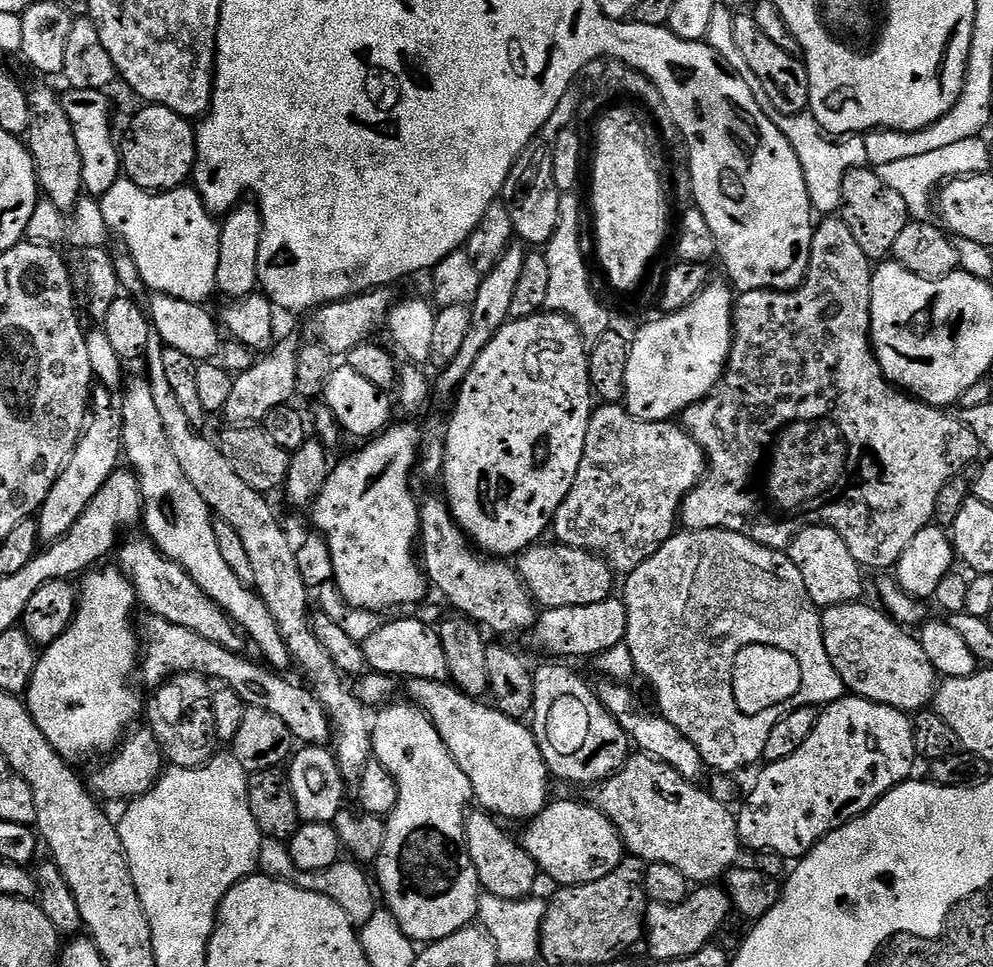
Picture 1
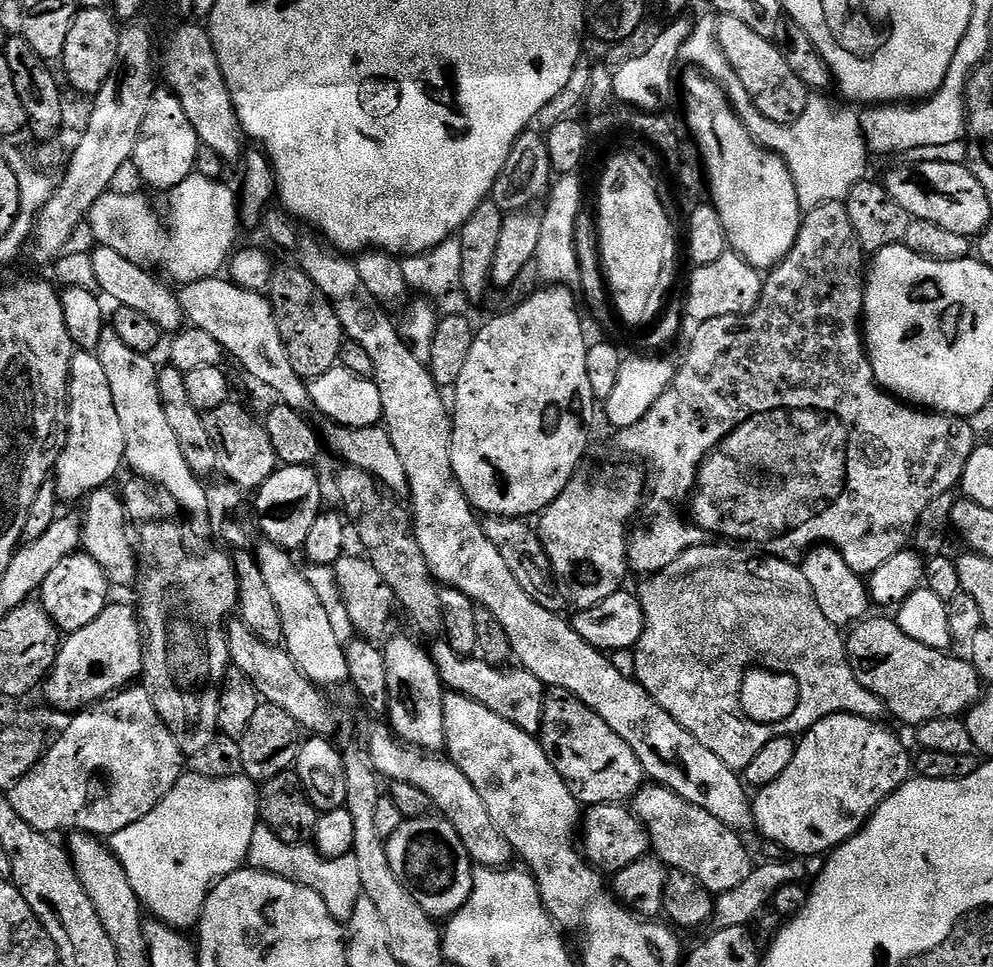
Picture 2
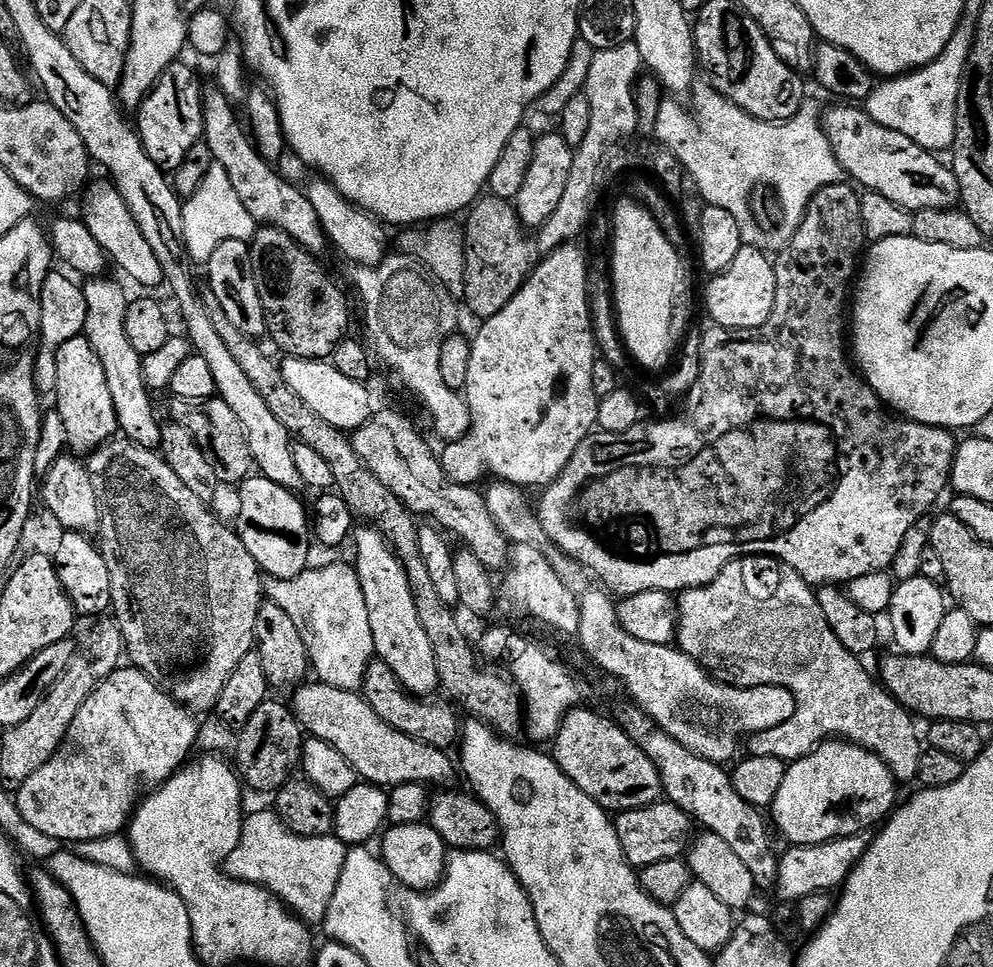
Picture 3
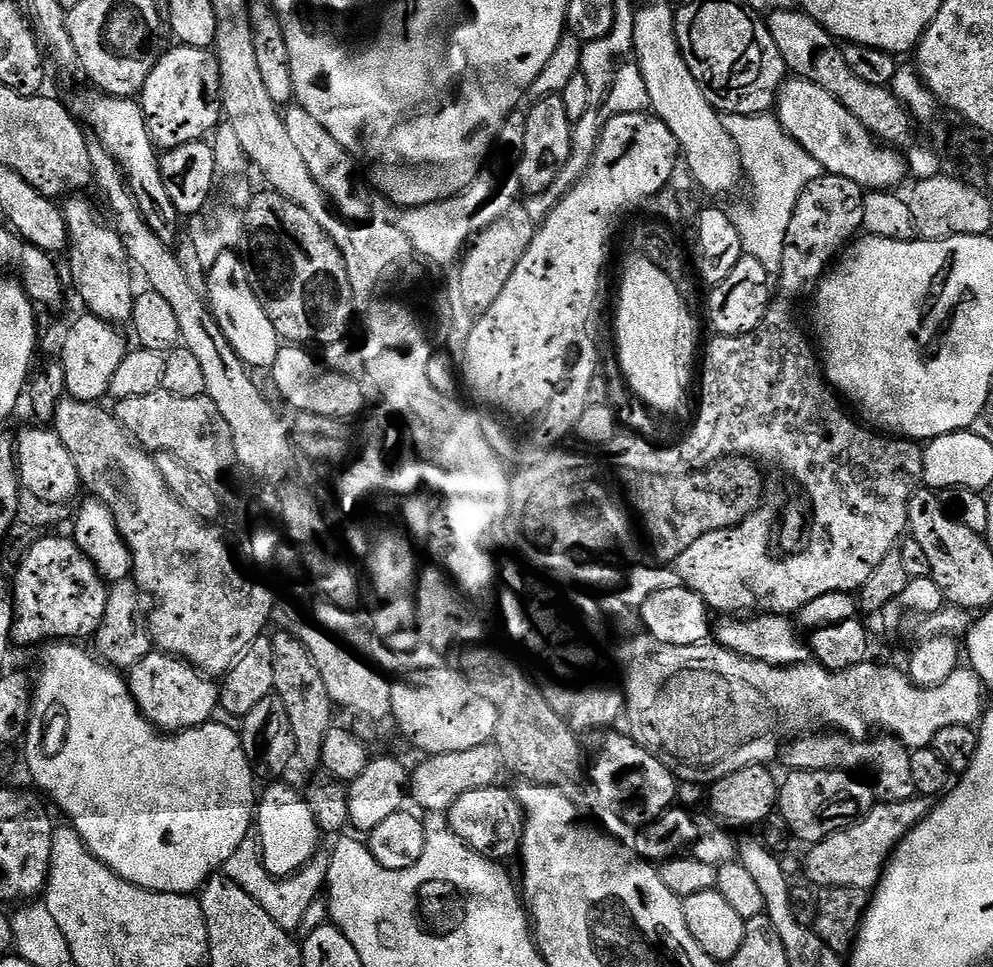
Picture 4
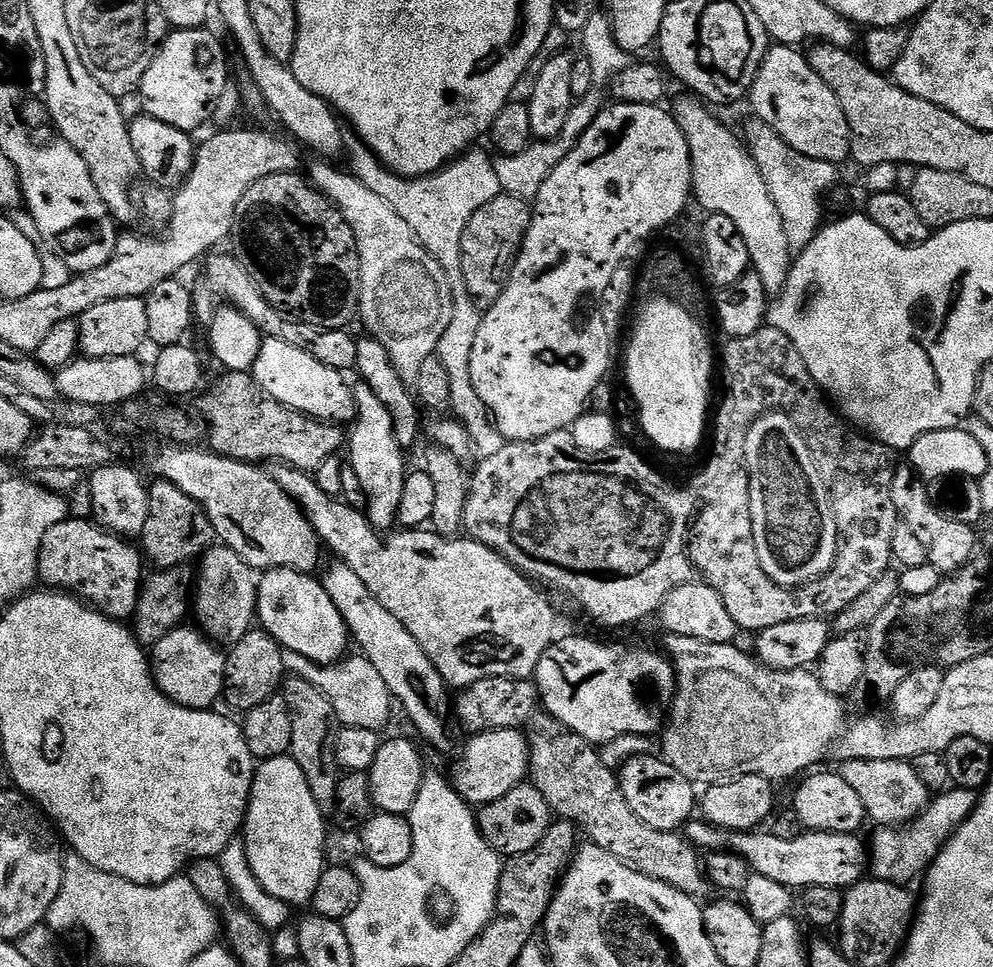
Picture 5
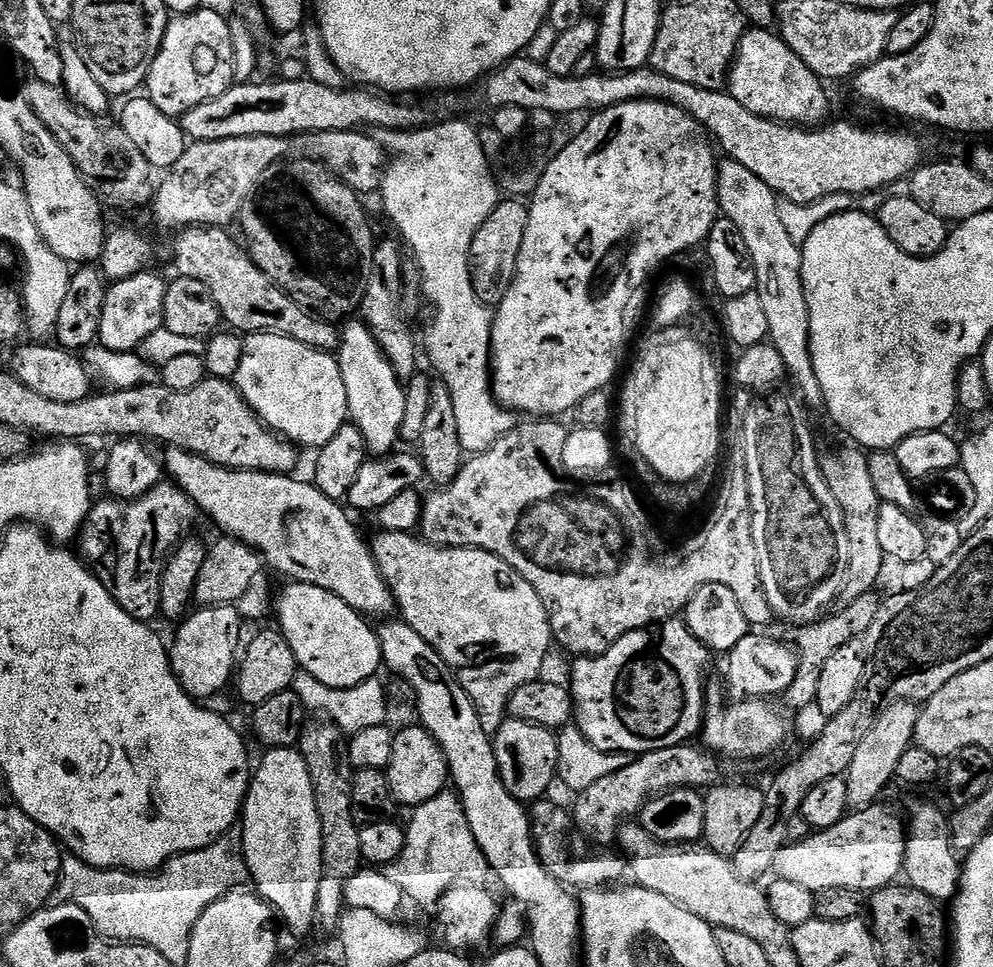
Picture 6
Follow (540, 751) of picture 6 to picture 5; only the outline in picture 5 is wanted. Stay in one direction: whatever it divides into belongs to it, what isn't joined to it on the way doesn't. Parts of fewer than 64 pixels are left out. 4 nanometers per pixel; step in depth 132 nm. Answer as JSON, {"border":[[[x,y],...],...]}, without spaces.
{"border":[[[503,728],[477,732],[464,748],[460,761],[450,771],[450,783],[468,804],[483,806],[498,802],[502,794],[510,794],[514,786],[525,783],[528,776],[528,737],[521,729]]]}

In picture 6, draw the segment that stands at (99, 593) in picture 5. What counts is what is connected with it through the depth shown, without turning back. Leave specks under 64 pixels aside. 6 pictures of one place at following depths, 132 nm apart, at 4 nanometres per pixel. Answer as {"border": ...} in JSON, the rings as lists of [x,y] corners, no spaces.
{"border":[[[161,482],[154,485],[144,496],[137,500],[117,500],[104,498],[104,501],[93,503],[88,516],[84,519],[78,533],[79,555],[88,569],[106,586],[106,590],[136,620],[152,622],[157,619],[160,610],[160,575],[164,572],[165,563],[188,528],[198,517],[198,509],[192,499],[171,482]]]}

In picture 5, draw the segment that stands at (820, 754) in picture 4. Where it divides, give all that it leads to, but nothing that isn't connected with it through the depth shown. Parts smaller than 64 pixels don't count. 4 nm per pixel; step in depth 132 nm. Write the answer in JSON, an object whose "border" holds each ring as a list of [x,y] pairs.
{"border":[[[846,760],[838,774],[862,798],[867,819],[876,826],[903,826],[916,819],[928,805],[930,793],[907,760]]]}

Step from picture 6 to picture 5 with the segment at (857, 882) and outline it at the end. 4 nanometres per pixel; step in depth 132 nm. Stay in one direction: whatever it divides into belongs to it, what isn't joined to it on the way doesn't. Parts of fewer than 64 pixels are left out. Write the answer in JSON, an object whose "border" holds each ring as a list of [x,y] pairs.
{"border":[[[693,818],[686,825],[686,835],[689,843],[698,850],[727,850],[735,852],[743,858],[749,869],[755,875],[774,878],[774,882],[782,882],[782,886],[793,890],[803,890],[814,886],[830,886],[847,890],[853,884],[857,884],[866,872],[866,844],[859,839],[859,835],[851,832],[809,832],[801,831],[801,836],[793,840],[783,840],[780,836],[767,836],[764,830],[751,832],[726,832],[722,828],[716,828],[703,818]]]}

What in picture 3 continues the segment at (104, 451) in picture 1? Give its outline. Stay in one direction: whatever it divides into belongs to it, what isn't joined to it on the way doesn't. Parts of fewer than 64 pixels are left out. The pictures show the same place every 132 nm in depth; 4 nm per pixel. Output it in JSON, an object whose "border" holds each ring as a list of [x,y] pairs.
{"border":[[[83,335],[70,338],[57,350],[56,367],[58,382],[54,393],[54,411],[66,424],[68,448],[76,454],[91,454],[113,439],[120,426],[114,410],[114,398],[110,398],[106,370],[102,370],[102,362],[98,354],[94,354],[94,346],[90,346]]]}

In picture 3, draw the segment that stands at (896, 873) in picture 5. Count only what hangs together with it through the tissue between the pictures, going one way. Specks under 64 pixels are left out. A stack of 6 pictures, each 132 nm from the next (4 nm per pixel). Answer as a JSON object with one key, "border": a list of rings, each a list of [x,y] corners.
{"border":[[[867,835],[847,836],[846,838],[838,838],[837,840],[827,840],[825,844],[802,844],[799,846],[789,847],[788,853],[781,855],[777,863],[777,874],[774,885],[774,892],[777,892],[784,900],[792,900],[798,902],[807,896],[813,896],[819,892],[831,893],[832,888],[839,889],[847,880],[848,876],[854,870],[854,866],[866,854],[870,843]]]}

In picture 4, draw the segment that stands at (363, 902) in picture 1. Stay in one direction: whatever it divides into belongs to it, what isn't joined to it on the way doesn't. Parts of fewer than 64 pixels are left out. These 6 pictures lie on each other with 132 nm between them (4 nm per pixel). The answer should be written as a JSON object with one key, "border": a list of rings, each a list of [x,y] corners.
{"border":[[[248,834],[241,840],[244,841],[241,844],[239,841],[233,847],[230,858],[224,861],[223,875],[230,877],[242,890],[246,890],[246,894],[250,894],[250,898],[254,898],[254,902],[258,902],[258,906],[262,906],[262,910],[266,910],[266,914],[270,914],[270,918],[274,918],[274,922],[282,926],[282,930],[290,934],[295,933],[303,916],[306,915],[306,910],[314,901],[321,899],[325,891],[328,882],[329,853],[324,850],[317,851],[304,868],[291,876],[272,876],[263,866],[260,841],[257,837]]]}

